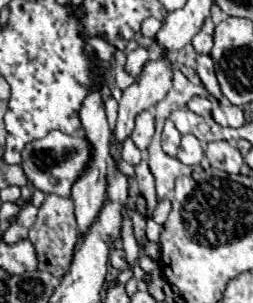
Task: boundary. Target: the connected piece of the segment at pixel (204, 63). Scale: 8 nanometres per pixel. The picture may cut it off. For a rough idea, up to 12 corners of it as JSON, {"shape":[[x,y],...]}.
{"shape":[[198,55],[198,71],[204,87],[220,99],[212,57]]}

